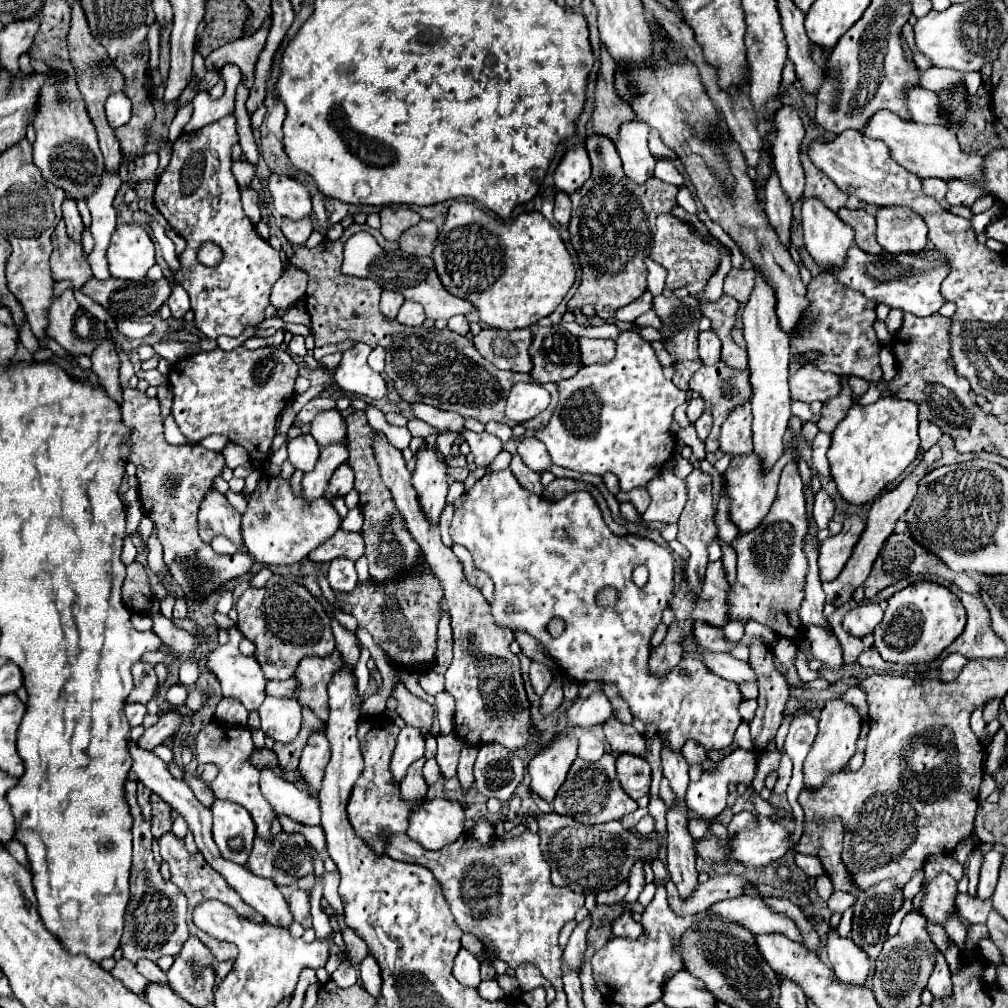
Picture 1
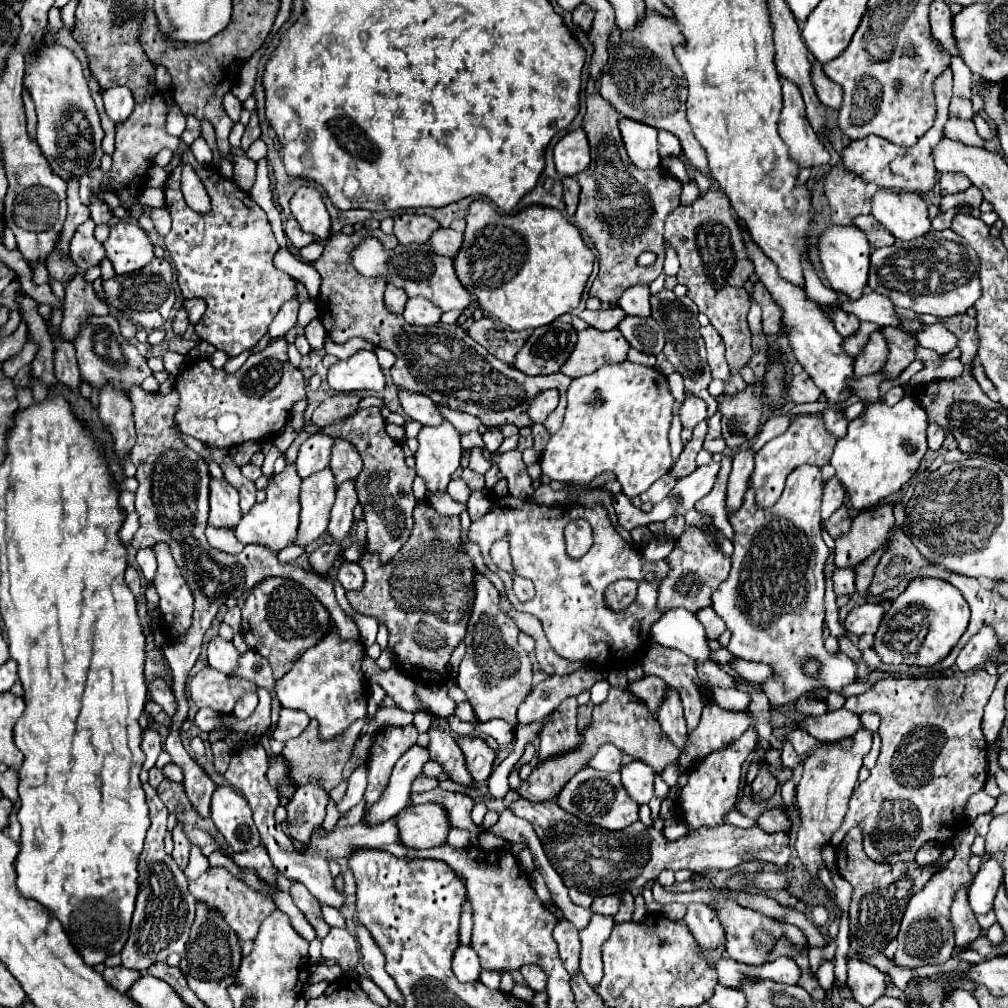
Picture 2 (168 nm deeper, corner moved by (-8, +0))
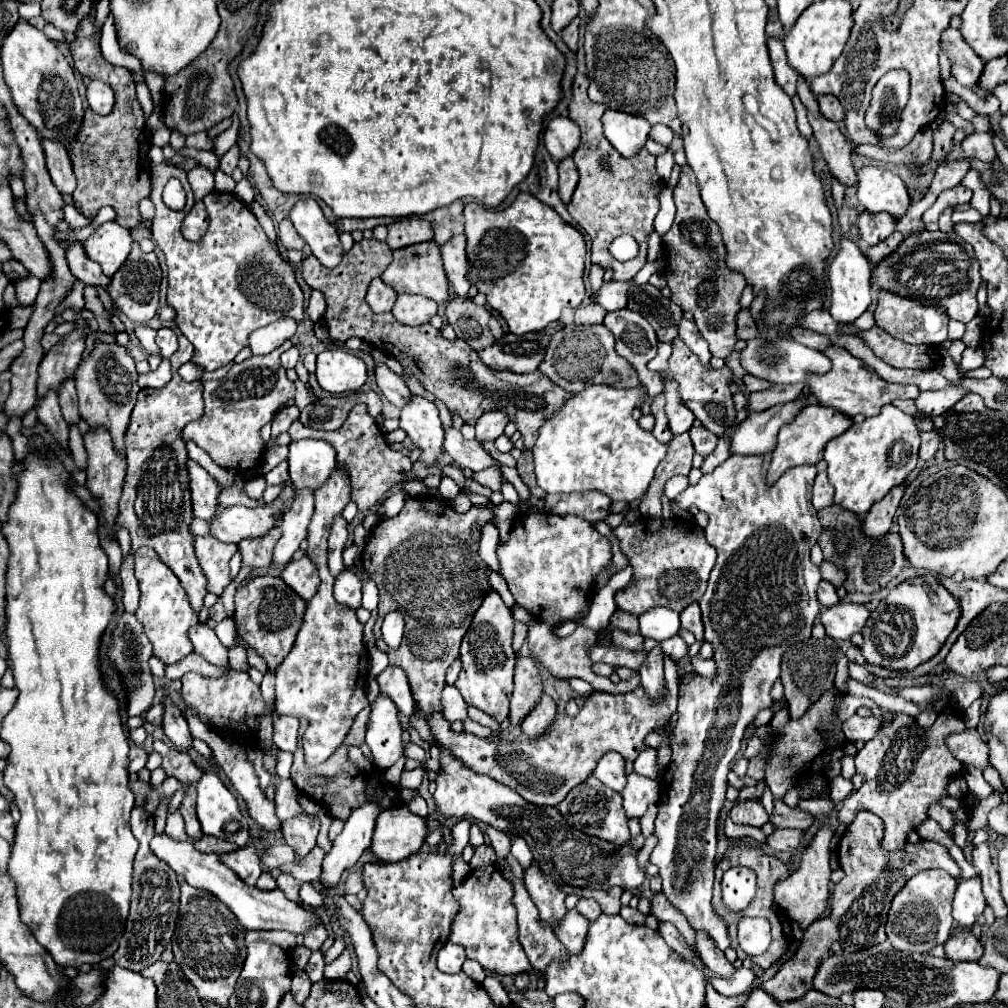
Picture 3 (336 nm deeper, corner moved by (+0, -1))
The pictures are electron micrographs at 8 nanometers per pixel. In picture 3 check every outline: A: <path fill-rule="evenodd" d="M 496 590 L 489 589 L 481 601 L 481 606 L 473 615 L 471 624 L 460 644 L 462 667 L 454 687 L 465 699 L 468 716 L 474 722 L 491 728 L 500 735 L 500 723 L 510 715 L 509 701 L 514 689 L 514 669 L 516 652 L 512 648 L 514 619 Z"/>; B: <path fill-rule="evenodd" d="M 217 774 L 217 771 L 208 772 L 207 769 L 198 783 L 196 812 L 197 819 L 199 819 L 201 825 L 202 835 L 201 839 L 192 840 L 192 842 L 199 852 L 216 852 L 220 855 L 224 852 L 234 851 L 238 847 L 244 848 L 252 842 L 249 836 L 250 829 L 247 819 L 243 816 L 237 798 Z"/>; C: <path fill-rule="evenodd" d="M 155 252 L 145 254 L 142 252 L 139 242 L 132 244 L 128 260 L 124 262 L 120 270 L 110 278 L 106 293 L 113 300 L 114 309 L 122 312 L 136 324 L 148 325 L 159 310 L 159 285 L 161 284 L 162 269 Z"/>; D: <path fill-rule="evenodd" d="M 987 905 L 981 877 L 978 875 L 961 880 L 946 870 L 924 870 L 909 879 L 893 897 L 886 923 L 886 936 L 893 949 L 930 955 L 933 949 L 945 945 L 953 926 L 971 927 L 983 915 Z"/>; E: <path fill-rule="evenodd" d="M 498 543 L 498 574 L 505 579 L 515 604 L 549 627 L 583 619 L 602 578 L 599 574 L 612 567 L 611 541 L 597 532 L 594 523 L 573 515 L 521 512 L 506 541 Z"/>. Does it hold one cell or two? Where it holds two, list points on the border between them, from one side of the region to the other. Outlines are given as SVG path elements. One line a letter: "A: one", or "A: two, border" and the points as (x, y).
A: two, border (466, 704), (474, 705), (481, 709), (499, 723)
B: two, border (202, 834), (221, 837), (226, 841), (232, 842), (237, 847)
C: one
D: two, border (960, 879), (956, 885), (951, 903), (951, 915), (955, 924)
E: one

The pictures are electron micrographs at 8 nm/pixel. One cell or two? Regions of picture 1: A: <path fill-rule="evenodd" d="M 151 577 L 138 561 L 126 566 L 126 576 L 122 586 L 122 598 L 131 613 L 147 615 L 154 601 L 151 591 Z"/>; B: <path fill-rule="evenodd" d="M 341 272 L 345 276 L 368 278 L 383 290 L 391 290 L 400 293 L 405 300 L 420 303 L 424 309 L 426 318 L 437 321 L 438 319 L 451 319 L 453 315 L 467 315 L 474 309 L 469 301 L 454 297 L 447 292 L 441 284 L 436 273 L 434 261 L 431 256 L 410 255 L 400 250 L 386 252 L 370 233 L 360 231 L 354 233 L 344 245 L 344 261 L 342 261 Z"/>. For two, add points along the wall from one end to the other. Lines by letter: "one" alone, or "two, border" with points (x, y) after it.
A: one
B: one

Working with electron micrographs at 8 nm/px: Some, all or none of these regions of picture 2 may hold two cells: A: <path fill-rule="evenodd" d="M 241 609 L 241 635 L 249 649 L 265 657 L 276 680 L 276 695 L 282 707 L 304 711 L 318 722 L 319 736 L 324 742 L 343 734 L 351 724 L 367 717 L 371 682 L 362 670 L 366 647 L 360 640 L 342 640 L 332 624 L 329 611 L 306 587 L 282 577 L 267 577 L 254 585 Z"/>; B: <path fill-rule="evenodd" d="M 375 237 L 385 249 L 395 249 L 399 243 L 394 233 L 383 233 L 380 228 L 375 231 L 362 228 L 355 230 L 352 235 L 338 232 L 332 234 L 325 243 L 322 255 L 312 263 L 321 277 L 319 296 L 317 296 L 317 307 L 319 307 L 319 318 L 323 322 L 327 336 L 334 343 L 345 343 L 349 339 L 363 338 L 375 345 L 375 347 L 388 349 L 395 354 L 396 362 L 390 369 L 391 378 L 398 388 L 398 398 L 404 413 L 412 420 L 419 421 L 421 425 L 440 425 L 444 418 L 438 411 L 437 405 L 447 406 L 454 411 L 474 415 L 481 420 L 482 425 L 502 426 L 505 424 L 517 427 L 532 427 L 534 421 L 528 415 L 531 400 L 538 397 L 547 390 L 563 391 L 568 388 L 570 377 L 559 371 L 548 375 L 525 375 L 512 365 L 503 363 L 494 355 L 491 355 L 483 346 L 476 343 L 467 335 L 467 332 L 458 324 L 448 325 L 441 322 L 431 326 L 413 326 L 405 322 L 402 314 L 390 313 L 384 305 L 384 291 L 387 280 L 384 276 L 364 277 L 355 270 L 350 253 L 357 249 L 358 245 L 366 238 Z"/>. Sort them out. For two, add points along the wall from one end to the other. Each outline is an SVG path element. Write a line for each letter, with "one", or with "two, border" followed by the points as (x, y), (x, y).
A: two, border (333, 625), (292, 664), (289, 670), (276, 680)
B: two, border (398, 388), (420, 392), (429, 396), (437, 404)

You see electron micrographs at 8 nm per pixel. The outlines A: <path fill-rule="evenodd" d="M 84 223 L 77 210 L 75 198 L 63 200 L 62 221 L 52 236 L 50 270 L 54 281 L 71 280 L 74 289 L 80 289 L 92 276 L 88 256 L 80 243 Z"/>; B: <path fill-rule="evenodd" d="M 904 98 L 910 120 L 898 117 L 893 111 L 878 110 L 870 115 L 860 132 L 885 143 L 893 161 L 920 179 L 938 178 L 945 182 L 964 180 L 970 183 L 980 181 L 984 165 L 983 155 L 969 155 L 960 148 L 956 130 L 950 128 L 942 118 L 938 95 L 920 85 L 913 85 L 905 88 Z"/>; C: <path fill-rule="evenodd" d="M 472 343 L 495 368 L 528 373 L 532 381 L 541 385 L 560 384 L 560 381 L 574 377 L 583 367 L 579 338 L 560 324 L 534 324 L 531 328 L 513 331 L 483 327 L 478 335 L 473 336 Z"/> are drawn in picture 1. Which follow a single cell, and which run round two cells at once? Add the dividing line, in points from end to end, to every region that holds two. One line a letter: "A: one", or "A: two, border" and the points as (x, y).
A: two, border (63, 219), (67, 235), (79, 242)
B: two, border (911, 119), (929, 123), (946, 125)
C: two, border (531, 328), (532, 341), (528, 349), (532, 360), (530, 373)

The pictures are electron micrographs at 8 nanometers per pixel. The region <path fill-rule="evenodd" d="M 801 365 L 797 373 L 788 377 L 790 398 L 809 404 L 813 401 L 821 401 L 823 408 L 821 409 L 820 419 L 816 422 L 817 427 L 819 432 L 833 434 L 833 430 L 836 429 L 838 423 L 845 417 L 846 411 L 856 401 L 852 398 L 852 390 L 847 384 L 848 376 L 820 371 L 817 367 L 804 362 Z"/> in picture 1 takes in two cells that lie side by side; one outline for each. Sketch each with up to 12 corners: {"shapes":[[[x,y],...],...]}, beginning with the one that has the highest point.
{"shapes":[[[804,362],[788,377],[791,399],[825,403],[841,392],[841,375]],[[841,377],[837,397],[823,403],[816,422],[819,432],[833,434],[856,400]]]}

